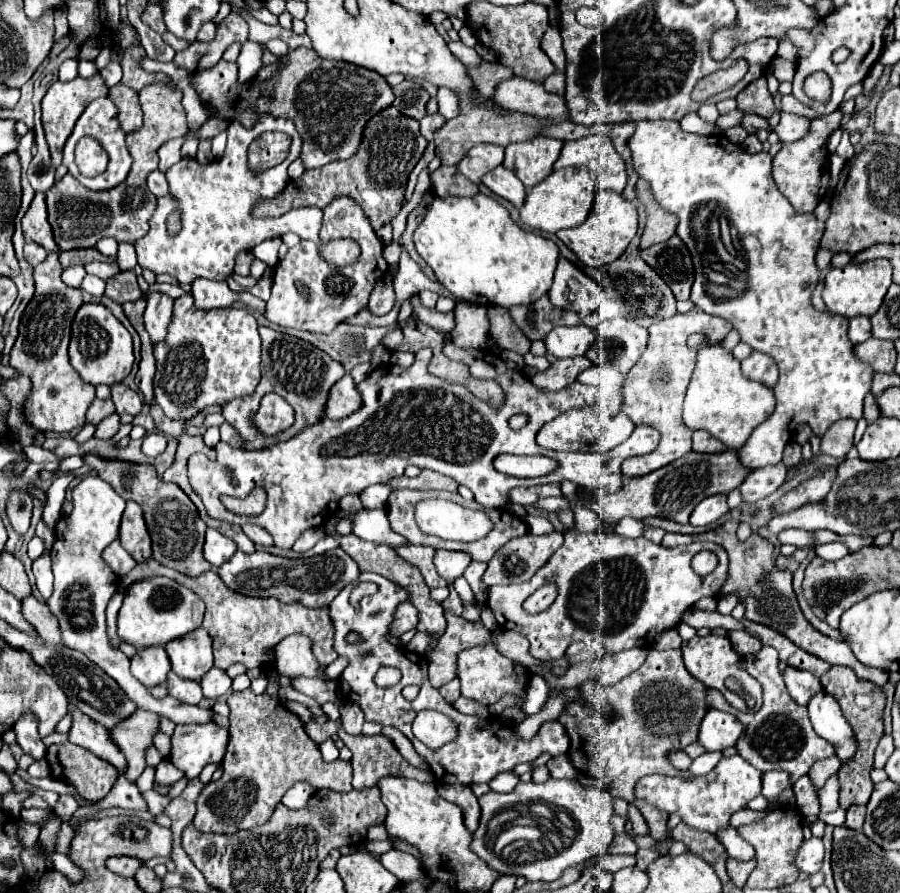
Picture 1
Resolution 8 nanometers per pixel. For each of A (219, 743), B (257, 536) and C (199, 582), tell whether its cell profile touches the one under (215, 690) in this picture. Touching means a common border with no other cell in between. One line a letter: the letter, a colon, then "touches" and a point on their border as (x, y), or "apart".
A: apart
B: apart
C: touches (219, 668)

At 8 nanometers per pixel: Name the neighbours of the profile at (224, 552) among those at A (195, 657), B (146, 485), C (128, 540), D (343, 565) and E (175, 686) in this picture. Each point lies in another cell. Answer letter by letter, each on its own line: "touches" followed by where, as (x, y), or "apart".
A: apart
B: touches (202, 551)
C: apart
D: touches (227, 560)
E: apart

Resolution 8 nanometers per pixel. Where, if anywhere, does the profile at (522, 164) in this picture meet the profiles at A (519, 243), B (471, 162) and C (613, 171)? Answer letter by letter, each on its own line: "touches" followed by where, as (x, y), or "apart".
A: apart
B: touches (504, 156)
C: touches (559, 154)

